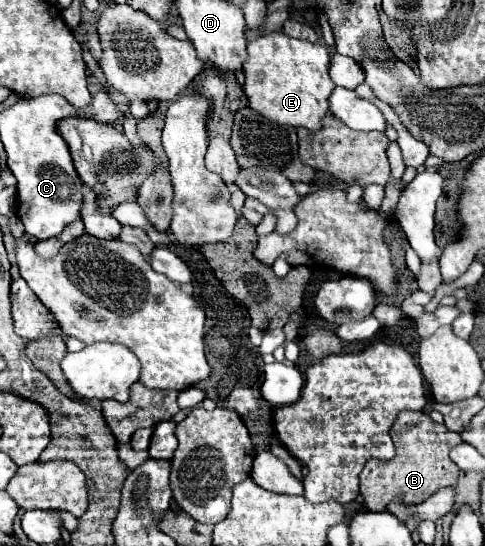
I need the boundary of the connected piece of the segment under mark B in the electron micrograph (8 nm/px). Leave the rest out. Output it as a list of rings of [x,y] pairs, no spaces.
[[[401,411],[391,427],[391,439],[397,455],[391,461],[371,459],[361,471],[361,495],[365,497],[367,509],[385,511],[395,497],[405,503],[423,503],[439,491],[439,487],[451,487],[457,483],[459,467],[451,461],[449,451],[461,443],[459,433],[435,423],[423,411]]]

